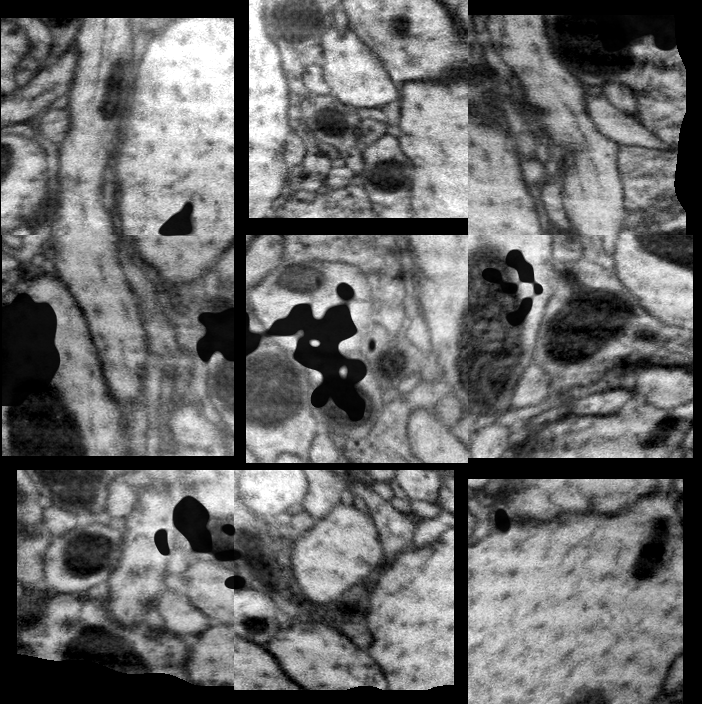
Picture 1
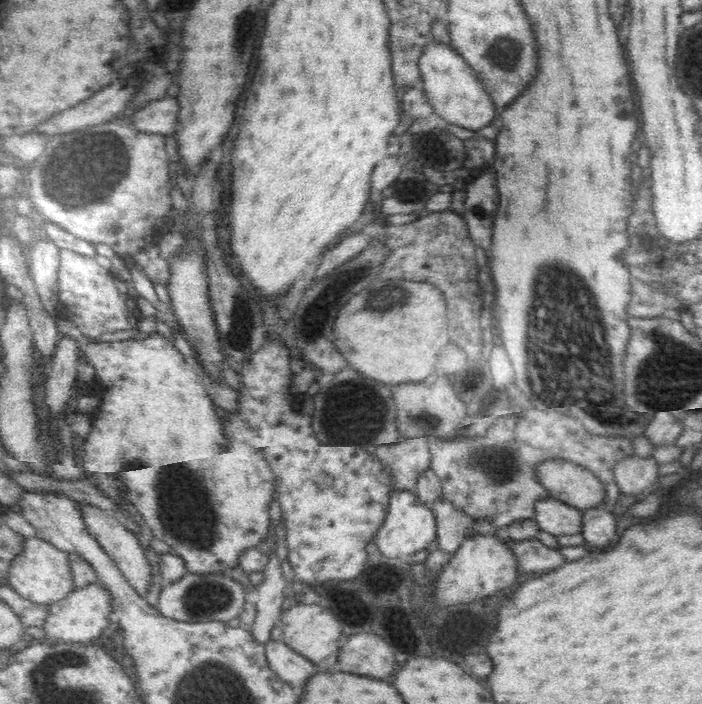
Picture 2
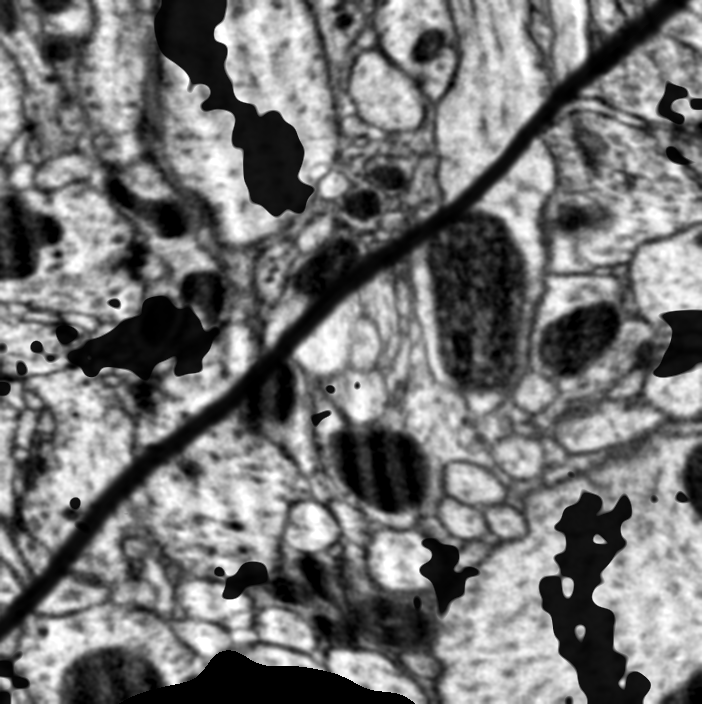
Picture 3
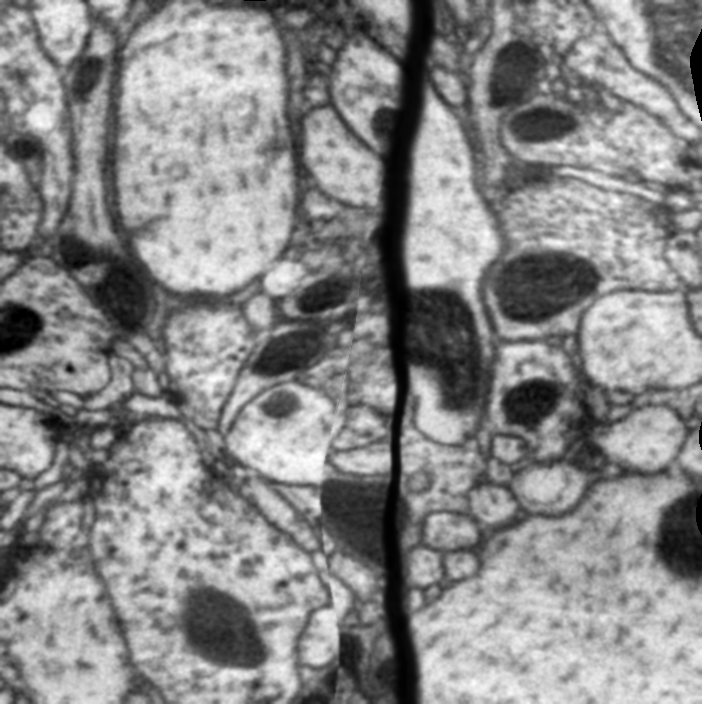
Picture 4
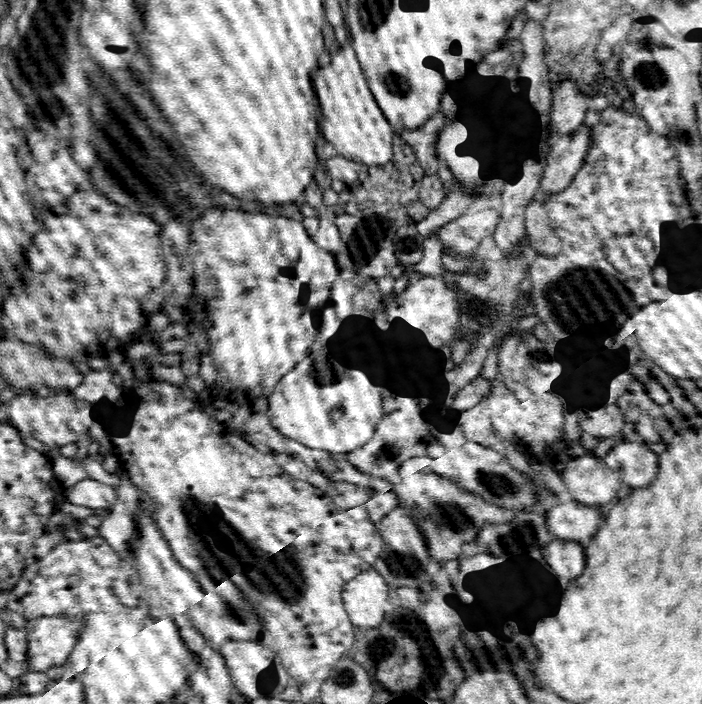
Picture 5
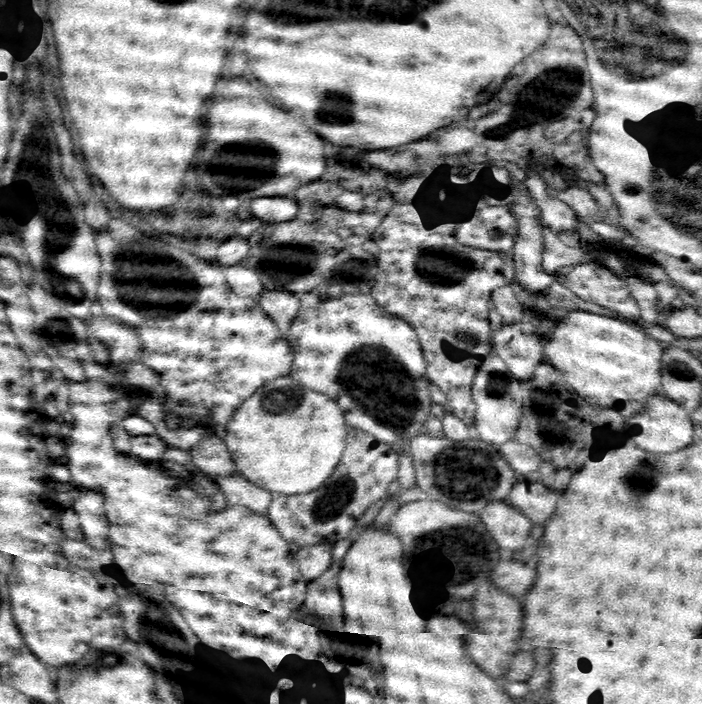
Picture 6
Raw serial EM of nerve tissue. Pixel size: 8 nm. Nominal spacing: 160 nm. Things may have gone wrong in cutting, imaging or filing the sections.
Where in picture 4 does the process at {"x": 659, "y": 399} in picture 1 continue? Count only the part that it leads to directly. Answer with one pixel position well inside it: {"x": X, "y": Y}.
{"x": 649, "y": 439}

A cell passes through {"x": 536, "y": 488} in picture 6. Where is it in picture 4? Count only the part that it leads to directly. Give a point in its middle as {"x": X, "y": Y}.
{"x": 548, "y": 489}

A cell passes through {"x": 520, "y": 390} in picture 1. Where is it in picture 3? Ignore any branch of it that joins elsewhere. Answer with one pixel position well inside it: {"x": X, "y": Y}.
{"x": 531, "y": 392}

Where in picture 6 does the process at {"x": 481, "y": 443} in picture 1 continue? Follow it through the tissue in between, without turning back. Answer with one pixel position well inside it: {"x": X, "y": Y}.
{"x": 511, "y": 530}

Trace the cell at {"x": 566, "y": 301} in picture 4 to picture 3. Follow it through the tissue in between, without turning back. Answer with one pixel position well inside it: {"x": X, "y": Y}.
{"x": 644, "y": 190}

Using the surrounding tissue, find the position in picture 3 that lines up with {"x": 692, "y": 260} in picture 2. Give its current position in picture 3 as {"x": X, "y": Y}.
{"x": 628, "y": 213}

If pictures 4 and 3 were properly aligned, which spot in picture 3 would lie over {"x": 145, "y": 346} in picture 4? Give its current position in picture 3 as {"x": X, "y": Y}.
{"x": 199, "y": 247}

